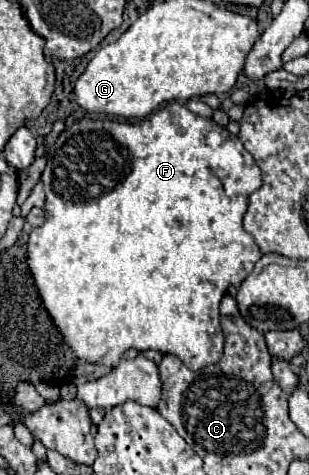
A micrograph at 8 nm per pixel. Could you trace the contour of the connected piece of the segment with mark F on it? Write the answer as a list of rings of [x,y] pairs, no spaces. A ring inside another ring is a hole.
[[[172,101],[134,125],[112,119],[82,119],[60,133],[56,143],[48,149],[46,159],[48,163],[42,173],[46,193],[44,225],[30,231],[26,261],[46,311],[50,313],[54,325],[64,337],[64,343],[74,351],[74,355],[88,363],[116,367],[122,355],[134,347],[138,351],[154,349],[160,353],[176,355],[192,371],[200,371],[210,363],[218,363],[224,347],[218,311],[220,299],[230,285],[240,287],[244,277],[248,277],[248,273],[254,269],[254,263],[262,257],[258,245],[254,243],[254,237],[242,227],[242,219],[248,207],[248,195],[260,187],[262,173],[254,157],[240,143],[240,139],[236,135],[230,135],[228,129],[218,127],[212,119],[204,119],[192,113],[186,105]]]

